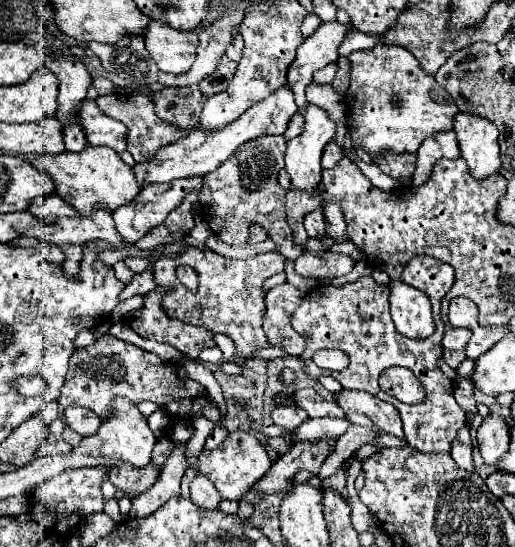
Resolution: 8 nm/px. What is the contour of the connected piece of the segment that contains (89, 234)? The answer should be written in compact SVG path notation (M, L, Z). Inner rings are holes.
M97 210L93 216L81 216L81 218L59 218L55 224L45 226L43 238L55 246L63 244L83 244L89 238L101 238L115 248L119 248L121 236L117 234L115 222L111 220L109 212Z

